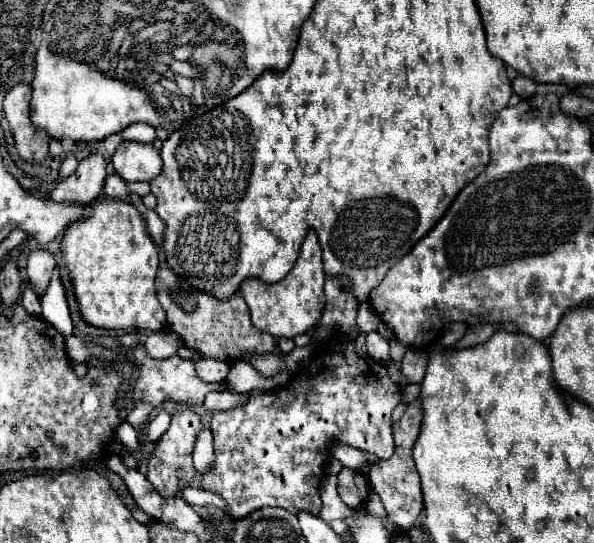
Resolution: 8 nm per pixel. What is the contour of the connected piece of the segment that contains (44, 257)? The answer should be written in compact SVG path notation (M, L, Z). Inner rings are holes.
M36 250L30 254L26 272L28 272L28 282L34 288L34 292L38 294L38 298L44 296L44 292L52 280L54 268L56 268L56 262L54 262L54 256L50 252Z

